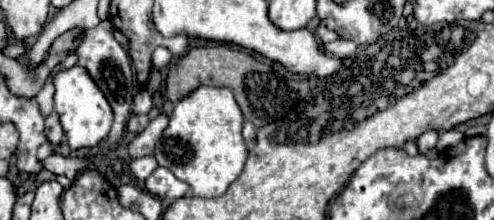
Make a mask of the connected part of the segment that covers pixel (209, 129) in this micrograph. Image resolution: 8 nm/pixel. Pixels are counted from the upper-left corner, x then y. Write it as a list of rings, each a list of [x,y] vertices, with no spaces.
[[[205,84],[197,86],[175,104],[173,114],[169,116],[169,126],[155,144],[153,156],[159,166],[169,168],[179,180],[187,182],[193,196],[221,196],[231,182],[239,178],[247,160],[247,146],[241,136],[241,126],[243,114],[229,88]]]

